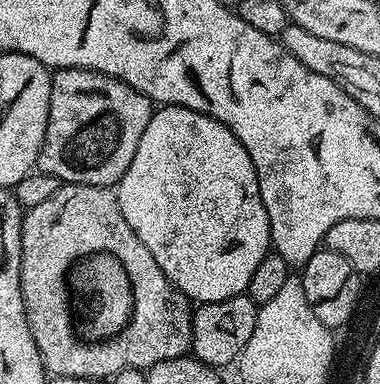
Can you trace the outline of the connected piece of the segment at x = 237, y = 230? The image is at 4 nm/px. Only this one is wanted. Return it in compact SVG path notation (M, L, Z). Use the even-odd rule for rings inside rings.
M164 105L152 112L149 127L145 127L145 135L141 135L141 143L137 143L137 155L133 155L133 163L129 163L125 175L119 180L117 196L121 215L125 215L125 223L129 223L137 239L141 239L145 247L149 247L149 255L157 259L157 267L161 267L161 271L170 279L172 285L192 302L208 305L244 296L249 287L249 279L253 279L253 271L257 271L261 259L265 259L267 254L272 252L269 215L265 211L265 203L261 203L259 176L253 167L253 159L249 159L249 151L241 147L237 135L233 135L229 127L225 127L209 115L186 109L184 105Z

